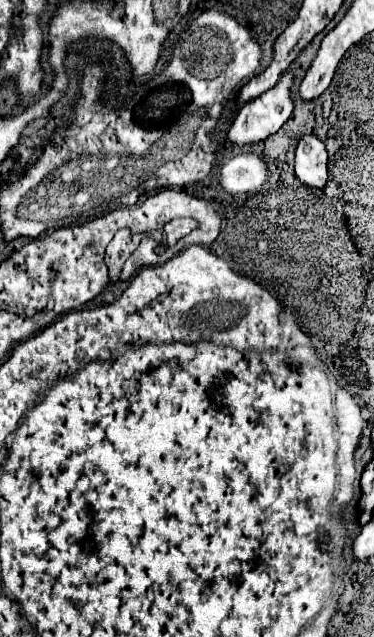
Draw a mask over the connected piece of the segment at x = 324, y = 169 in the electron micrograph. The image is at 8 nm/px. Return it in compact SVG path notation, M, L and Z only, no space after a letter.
M306 134L296 146L296 176L302 184L312 188L324 188L328 178L328 154L322 140L314 134Z

